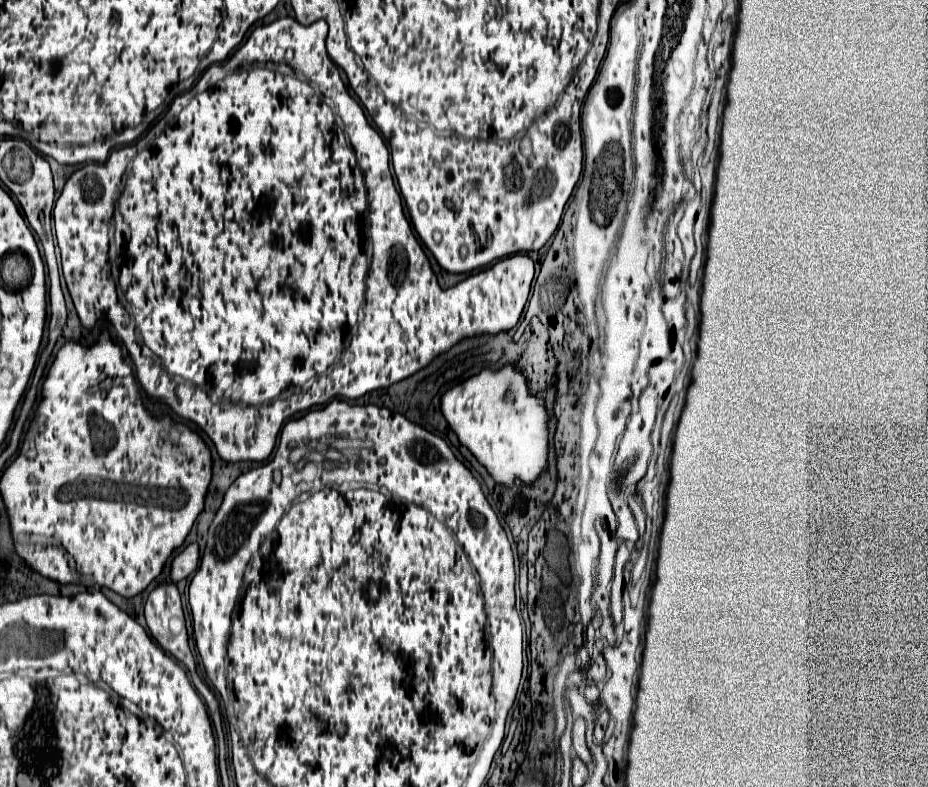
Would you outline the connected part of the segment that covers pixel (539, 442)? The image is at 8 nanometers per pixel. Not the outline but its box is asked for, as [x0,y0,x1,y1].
[442,366,548,484]

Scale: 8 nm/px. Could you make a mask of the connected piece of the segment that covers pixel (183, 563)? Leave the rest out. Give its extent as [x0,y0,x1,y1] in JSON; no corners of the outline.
[170,544,198,582]

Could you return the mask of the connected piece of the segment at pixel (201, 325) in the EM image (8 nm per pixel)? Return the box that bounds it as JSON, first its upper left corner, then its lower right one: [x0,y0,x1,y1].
[54,16,534,462]

